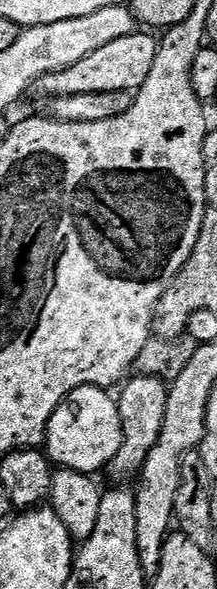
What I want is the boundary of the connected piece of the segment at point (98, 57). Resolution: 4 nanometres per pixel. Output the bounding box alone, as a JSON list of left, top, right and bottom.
[36,32,158,98]

